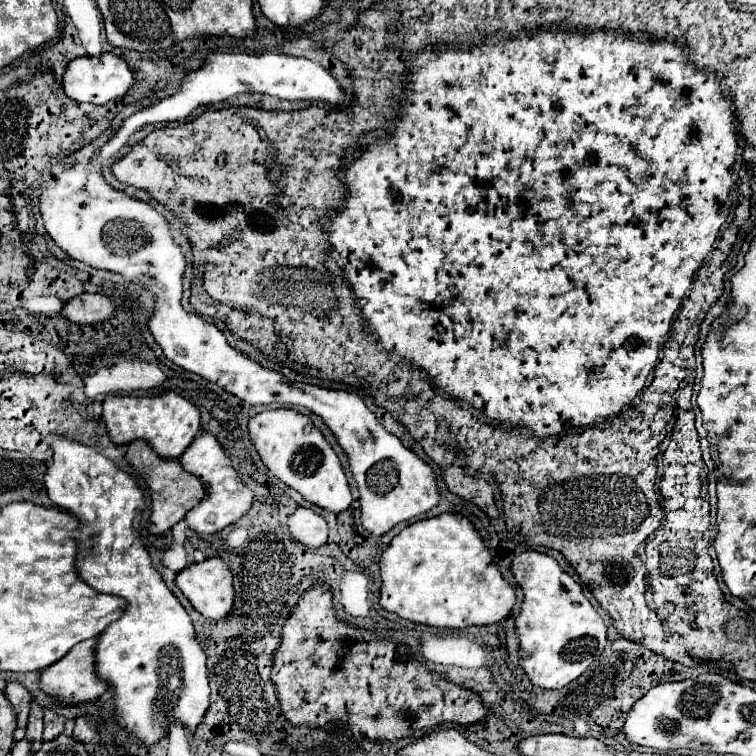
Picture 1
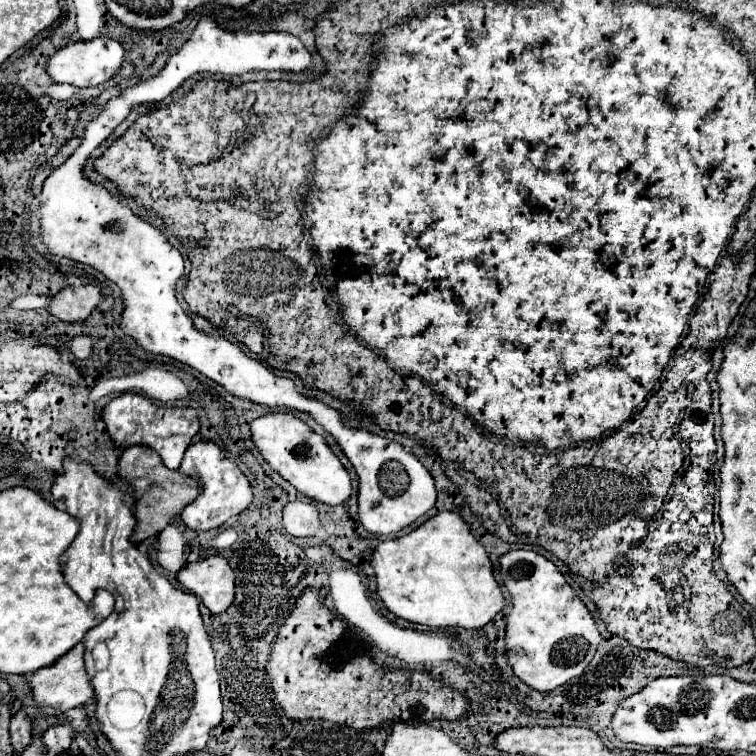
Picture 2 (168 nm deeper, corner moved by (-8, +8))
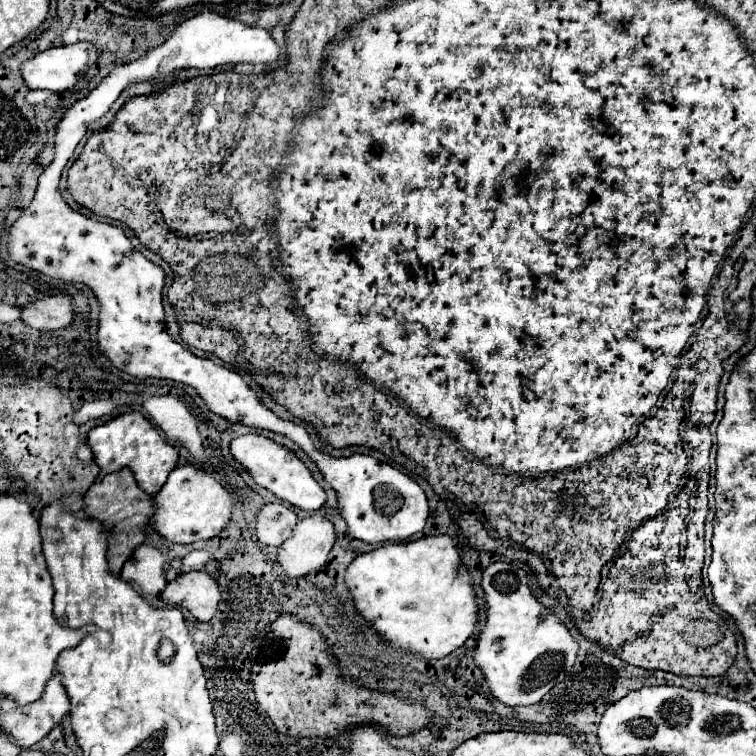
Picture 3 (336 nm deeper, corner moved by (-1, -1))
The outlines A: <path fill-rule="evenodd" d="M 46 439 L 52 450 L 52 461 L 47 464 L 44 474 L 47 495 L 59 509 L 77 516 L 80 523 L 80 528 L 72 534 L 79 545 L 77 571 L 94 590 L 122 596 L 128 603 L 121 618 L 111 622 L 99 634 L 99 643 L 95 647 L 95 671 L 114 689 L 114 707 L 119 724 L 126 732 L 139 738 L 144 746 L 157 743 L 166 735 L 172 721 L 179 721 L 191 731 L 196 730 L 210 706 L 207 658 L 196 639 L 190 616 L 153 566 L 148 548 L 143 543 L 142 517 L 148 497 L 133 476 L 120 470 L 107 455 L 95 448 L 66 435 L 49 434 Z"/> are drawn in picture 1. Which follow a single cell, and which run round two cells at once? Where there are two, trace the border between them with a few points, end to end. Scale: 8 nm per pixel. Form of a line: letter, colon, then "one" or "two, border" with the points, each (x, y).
A: one

